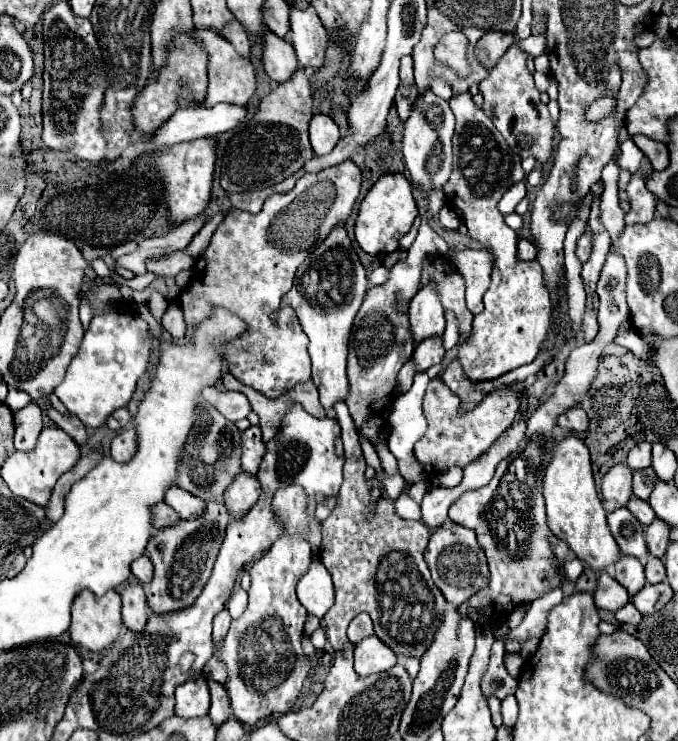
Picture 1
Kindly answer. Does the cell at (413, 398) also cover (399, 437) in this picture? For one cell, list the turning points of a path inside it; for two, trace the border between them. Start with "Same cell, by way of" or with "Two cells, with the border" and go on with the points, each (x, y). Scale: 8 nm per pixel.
Same cell, by way of (405, 418)

